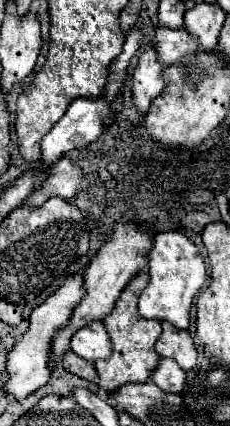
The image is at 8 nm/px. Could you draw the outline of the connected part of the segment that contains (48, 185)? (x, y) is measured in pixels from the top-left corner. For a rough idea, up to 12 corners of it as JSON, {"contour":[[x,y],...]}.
{"contour":[[61,157],[43,185],[23,205],[41,207],[49,197],[73,199],[83,169]]}

